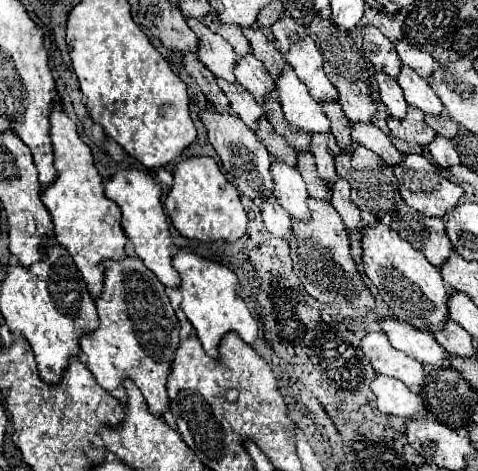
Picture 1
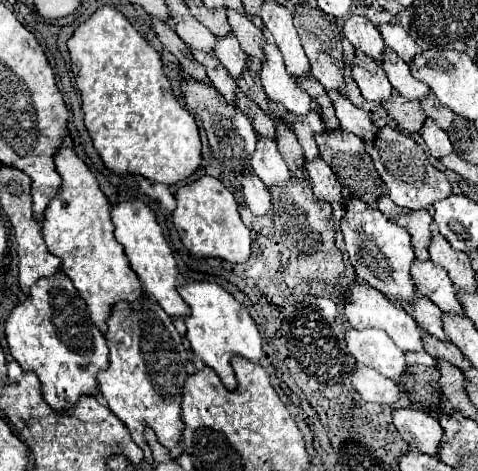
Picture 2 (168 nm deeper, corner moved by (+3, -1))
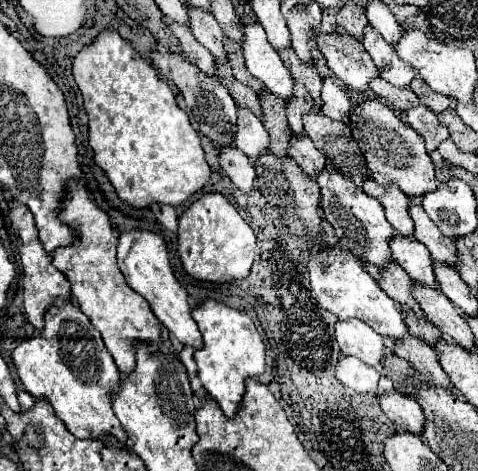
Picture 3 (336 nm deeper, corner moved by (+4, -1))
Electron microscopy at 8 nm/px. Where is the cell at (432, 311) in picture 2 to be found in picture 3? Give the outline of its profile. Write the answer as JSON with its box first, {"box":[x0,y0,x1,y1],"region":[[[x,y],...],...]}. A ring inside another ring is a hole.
{"box":[380,262,422,316],"region":[[[390,262],[388,266],[380,268],[380,286],[392,300],[408,306],[416,316],[422,316],[418,302],[410,294],[412,278],[404,272],[402,266],[398,266],[398,262]]]}

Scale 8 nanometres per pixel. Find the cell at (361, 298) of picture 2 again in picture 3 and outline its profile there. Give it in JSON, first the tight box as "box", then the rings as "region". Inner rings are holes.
{"box":[308,246,406,338],"region":[[[326,246],[310,252],[308,274],[312,292],[324,310],[336,314],[338,318],[360,318],[372,330],[388,338],[402,338],[406,334],[406,324],[396,302],[390,296],[386,296],[378,282],[364,270],[362,262],[356,260],[348,250],[342,250],[338,246]]]}

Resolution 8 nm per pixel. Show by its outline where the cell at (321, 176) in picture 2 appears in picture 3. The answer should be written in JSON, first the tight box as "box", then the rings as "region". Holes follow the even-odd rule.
{"box":[290,134,324,176],"region":[[[306,134],[302,136],[294,136],[290,138],[290,156],[296,160],[296,164],[308,172],[308,176],[318,174],[320,168],[324,168],[324,156],[316,150],[316,146],[310,142],[310,138]]]}

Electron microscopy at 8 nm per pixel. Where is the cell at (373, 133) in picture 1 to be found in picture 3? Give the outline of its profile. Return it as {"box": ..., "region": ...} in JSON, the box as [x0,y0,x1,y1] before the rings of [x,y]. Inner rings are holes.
{"box":[322,78,352,124],"region":[[[324,78],[322,80],[322,112],[332,120],[340,120],[348,124],[350,110],[352,110],[352,104],[346,92],[340,86],[336,86],[332,78]]]}

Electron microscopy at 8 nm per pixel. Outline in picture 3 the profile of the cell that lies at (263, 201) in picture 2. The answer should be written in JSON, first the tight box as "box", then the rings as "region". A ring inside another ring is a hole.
{"box":[220,146,256,192],"region":[[[224,146],[220,150],[220,168],[230,176],[230,180],[244,192],[252,190],[256,172],[252,166],[252,160],[248,156],[244,156],[240,150],[236,150],[236,146]]]}

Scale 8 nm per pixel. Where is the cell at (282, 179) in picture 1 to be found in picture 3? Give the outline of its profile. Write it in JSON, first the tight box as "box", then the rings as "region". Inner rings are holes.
{"box":[234,106,270,160],"region":[[[238,106],[238,122],[236,122],[236,138],[234,146],[242,150],[248,158],[258,160],[258,156],[270,148],[268,132],[264,130],[258,116],[254,116],[246,106]]]}

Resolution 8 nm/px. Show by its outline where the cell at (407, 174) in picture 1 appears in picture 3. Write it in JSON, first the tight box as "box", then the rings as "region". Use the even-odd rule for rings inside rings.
{"box":[350,98,438,196],"region":[[[366,98],[360,104],[352,104],[350,130],[366,158],[366,166],[378,184],[396,184],[406,196],[424,196],[426,192],[438,188],[434,164],[420,134],[416,134],[412,126],[408,126],[390,106],[382,104],[378,98]]]}

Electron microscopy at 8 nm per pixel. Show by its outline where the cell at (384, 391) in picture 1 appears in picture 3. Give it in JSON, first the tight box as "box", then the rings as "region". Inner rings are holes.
{"box":[336,356,380,392],"region":[[[342,356],[336,364],[336,378],[356,392],[378,392],[380,374],[352,356]]]}

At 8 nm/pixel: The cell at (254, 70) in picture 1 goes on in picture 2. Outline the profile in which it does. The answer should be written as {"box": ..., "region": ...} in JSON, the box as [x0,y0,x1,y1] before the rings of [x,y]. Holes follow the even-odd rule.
{"box":[215,34,247,78],"region":[[[233,34],[219,38],[215,44],[215,56],[227,68],[233,78],[239,78],[247,70],[247,54],[241,50],[237,38]]]}

